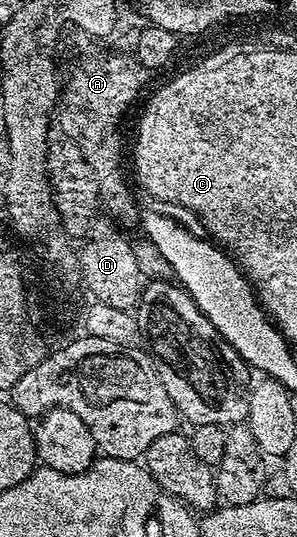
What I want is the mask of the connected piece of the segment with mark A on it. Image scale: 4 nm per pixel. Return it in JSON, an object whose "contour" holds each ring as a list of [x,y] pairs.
{"contour":[[[89,49],[73,65],[69,78],[63,81],[63,101],[73,109],[81,112],[85,122],[81,125],[79,144],[87,163],[93,168],[97,176],[97,186],[101,192],[101,205],[125,229],[137,229],[139,225],[139,208],[134,200],[134,194],[125,186],[125,177],[121,174],[121,141],[117,138],[117,128],[129,109],[129,104],[141,93],[145,85],[147,70],[137,61],[136,56],[125,53],[108,53],[105,49]]]}

